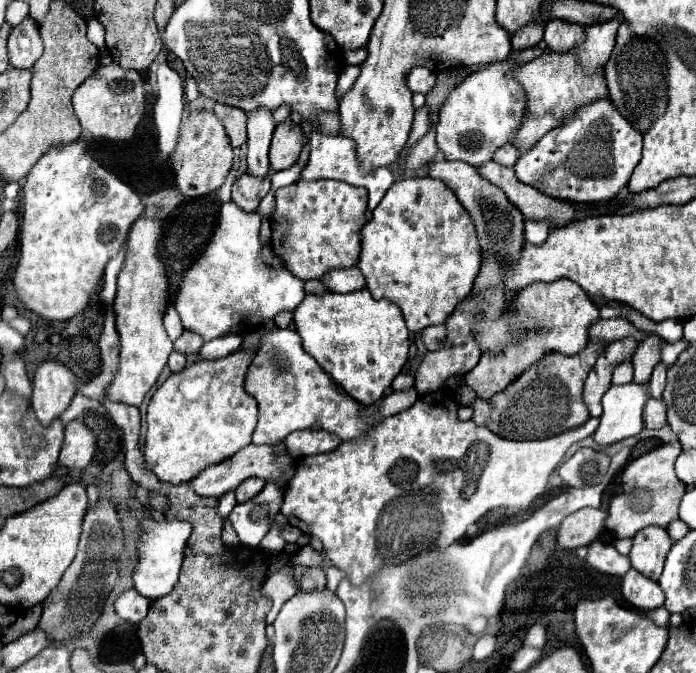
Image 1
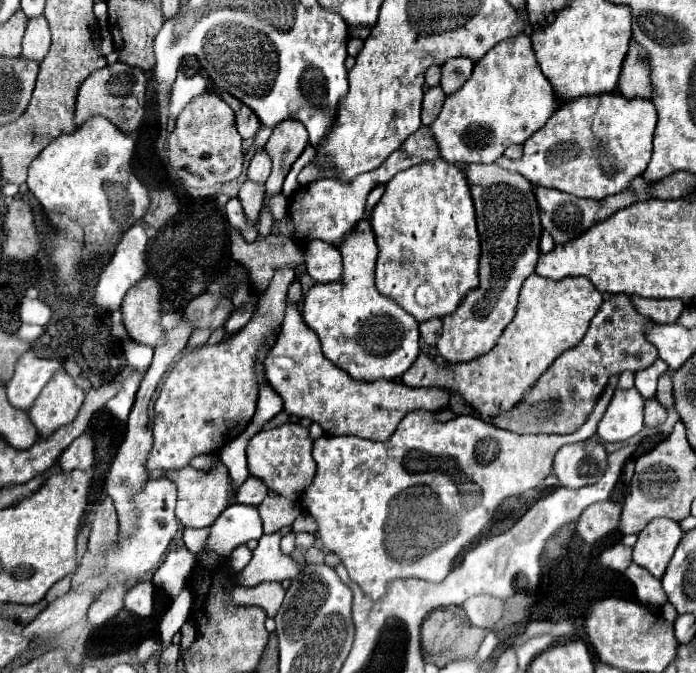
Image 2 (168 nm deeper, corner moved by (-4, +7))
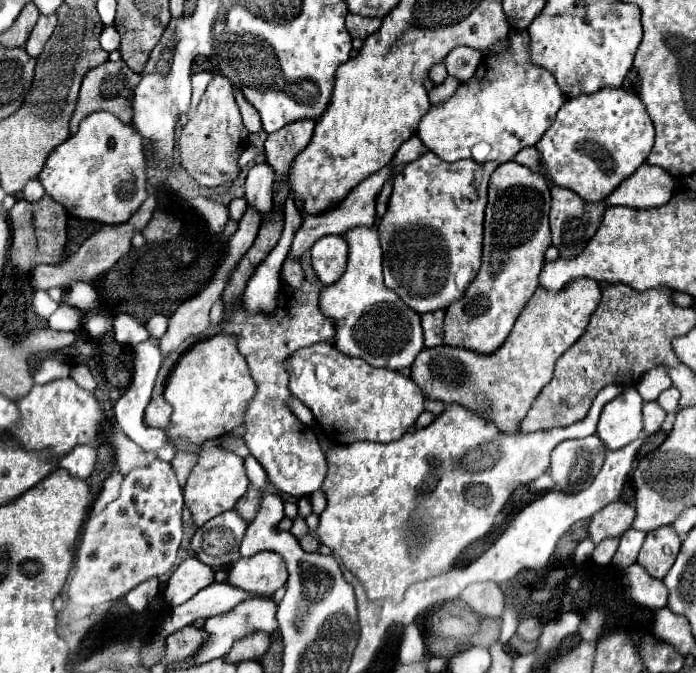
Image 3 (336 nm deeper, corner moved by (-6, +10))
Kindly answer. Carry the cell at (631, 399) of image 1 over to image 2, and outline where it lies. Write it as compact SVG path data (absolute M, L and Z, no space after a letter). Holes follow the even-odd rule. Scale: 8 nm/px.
M616 389L614 397L598 425L598 435L606 443L626 441L642 431L644 399L636 389Z

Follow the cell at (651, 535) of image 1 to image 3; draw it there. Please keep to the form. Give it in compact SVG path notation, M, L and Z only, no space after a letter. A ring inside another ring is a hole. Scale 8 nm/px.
M670 524L648 532L644 546L638 554L638 564L644 566L650 576L662 580L676 560L680 542L680 536Z

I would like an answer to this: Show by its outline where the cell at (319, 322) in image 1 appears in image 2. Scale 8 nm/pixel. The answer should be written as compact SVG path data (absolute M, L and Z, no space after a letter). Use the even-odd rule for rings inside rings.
M368 219L356 227L338 245L344 257L342 281L320 285L316 283L304 297L302 317L306 325L318 335L326 359L344 369L356 381L396 379L400 377L420 353L418 321L406 313L396 301L380 295L374 285L374 269L378 247Z

